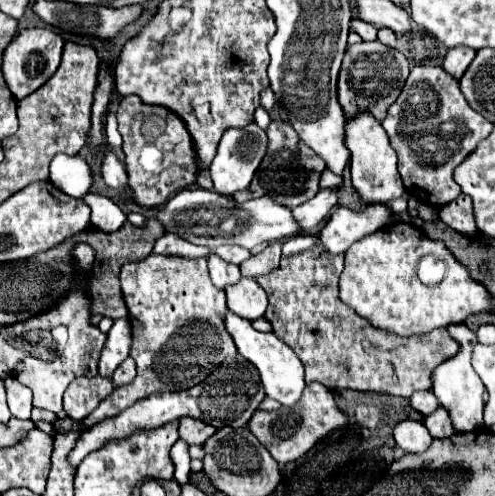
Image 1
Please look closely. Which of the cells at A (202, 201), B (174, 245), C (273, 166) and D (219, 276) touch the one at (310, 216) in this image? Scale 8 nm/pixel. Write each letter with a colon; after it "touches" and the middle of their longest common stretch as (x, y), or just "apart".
A: touches (297, 220)
B: apart
C: touches (307, 200)
D: apart

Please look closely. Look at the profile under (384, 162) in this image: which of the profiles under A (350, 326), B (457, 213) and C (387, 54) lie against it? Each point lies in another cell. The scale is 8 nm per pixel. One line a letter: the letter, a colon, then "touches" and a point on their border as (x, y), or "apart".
A: apart
B: apart
C: touches (365, 111)

